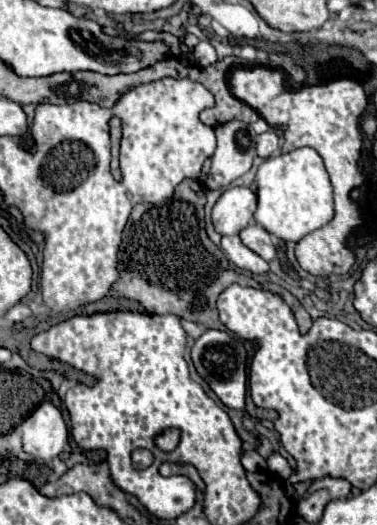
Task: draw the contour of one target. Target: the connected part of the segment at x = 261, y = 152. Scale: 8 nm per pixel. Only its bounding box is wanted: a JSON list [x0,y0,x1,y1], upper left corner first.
[257,132,279,158]

